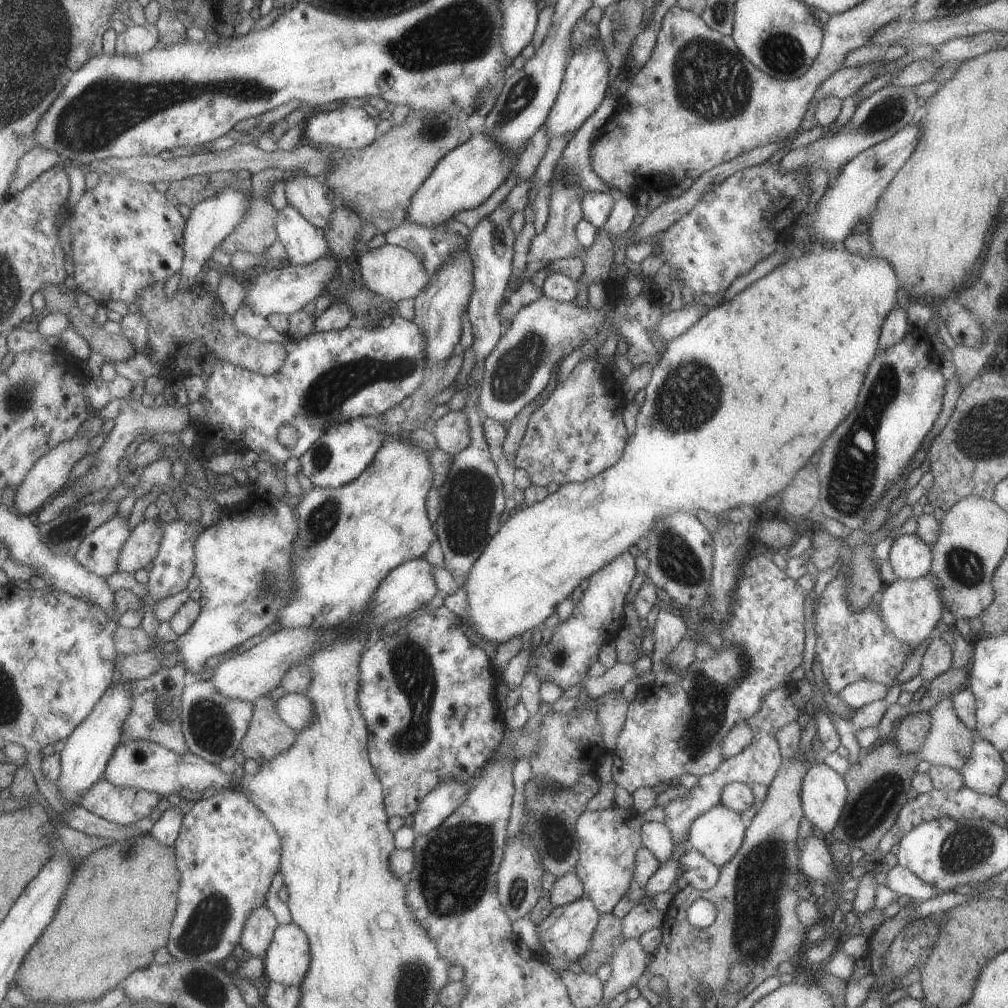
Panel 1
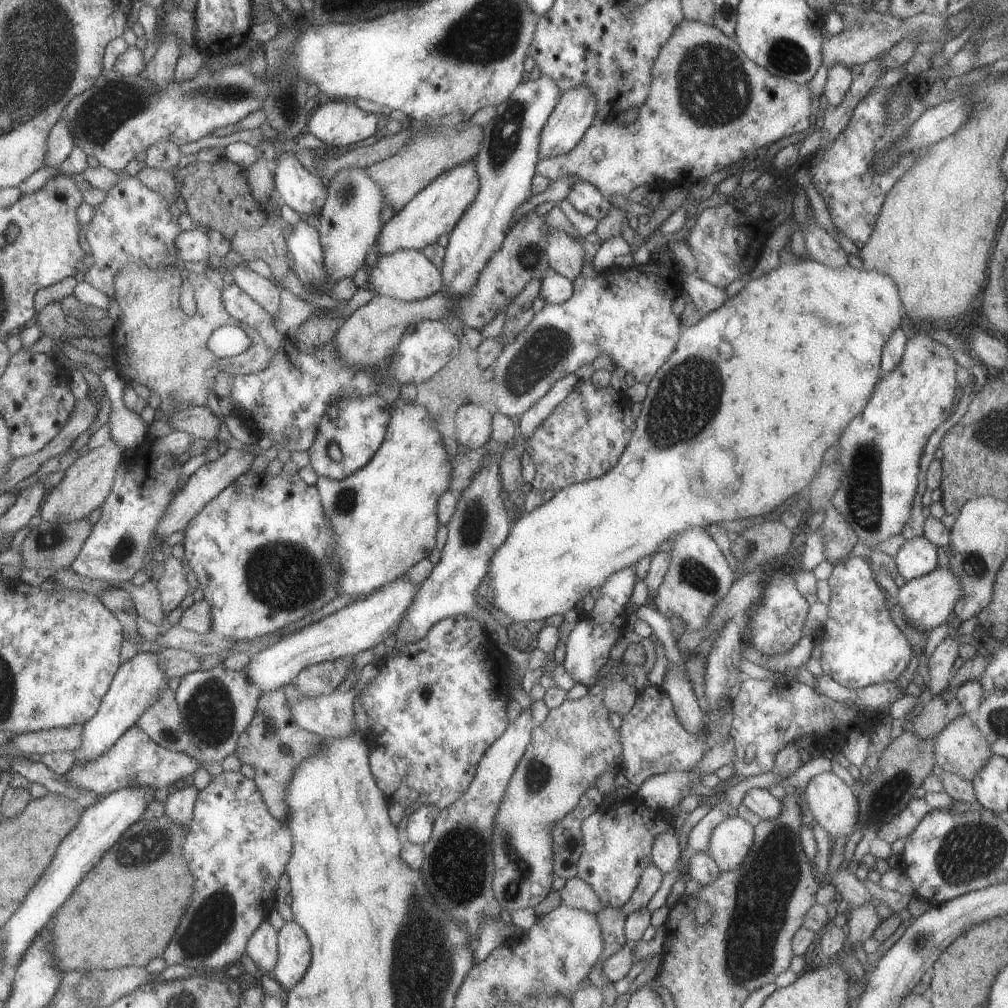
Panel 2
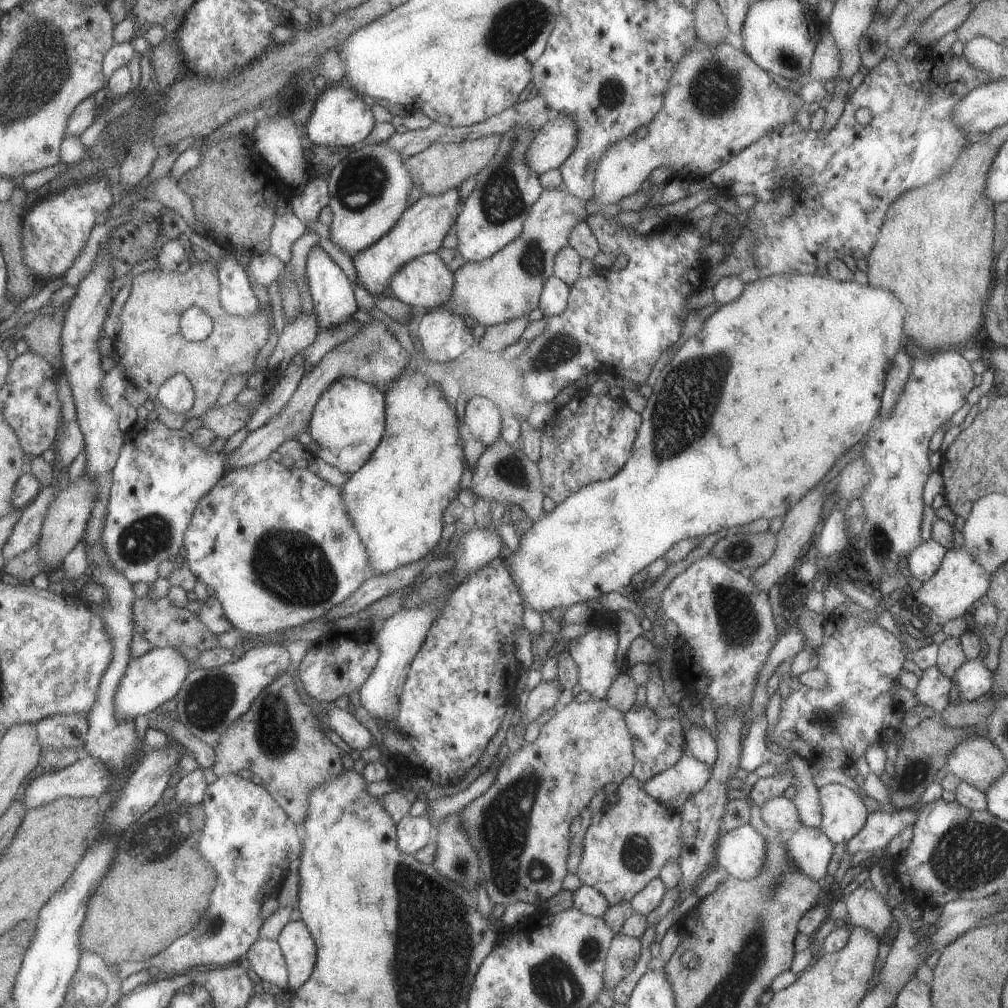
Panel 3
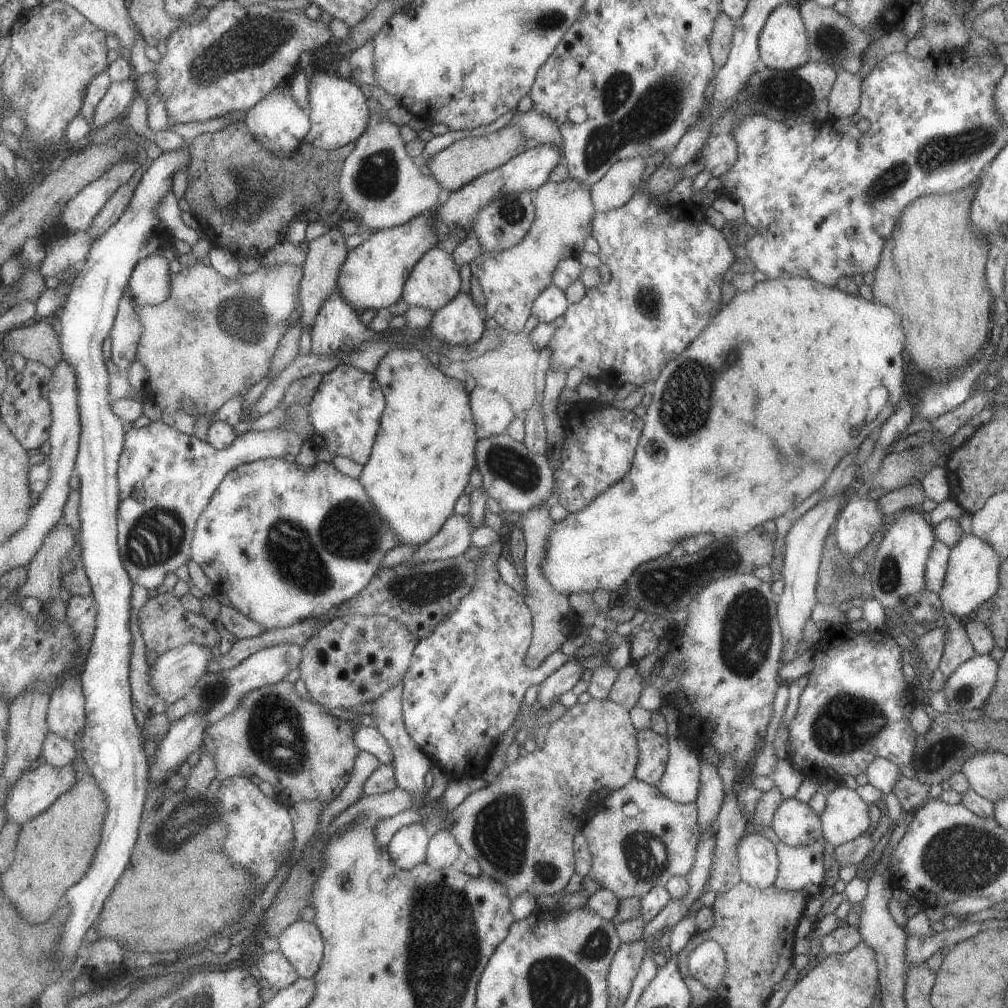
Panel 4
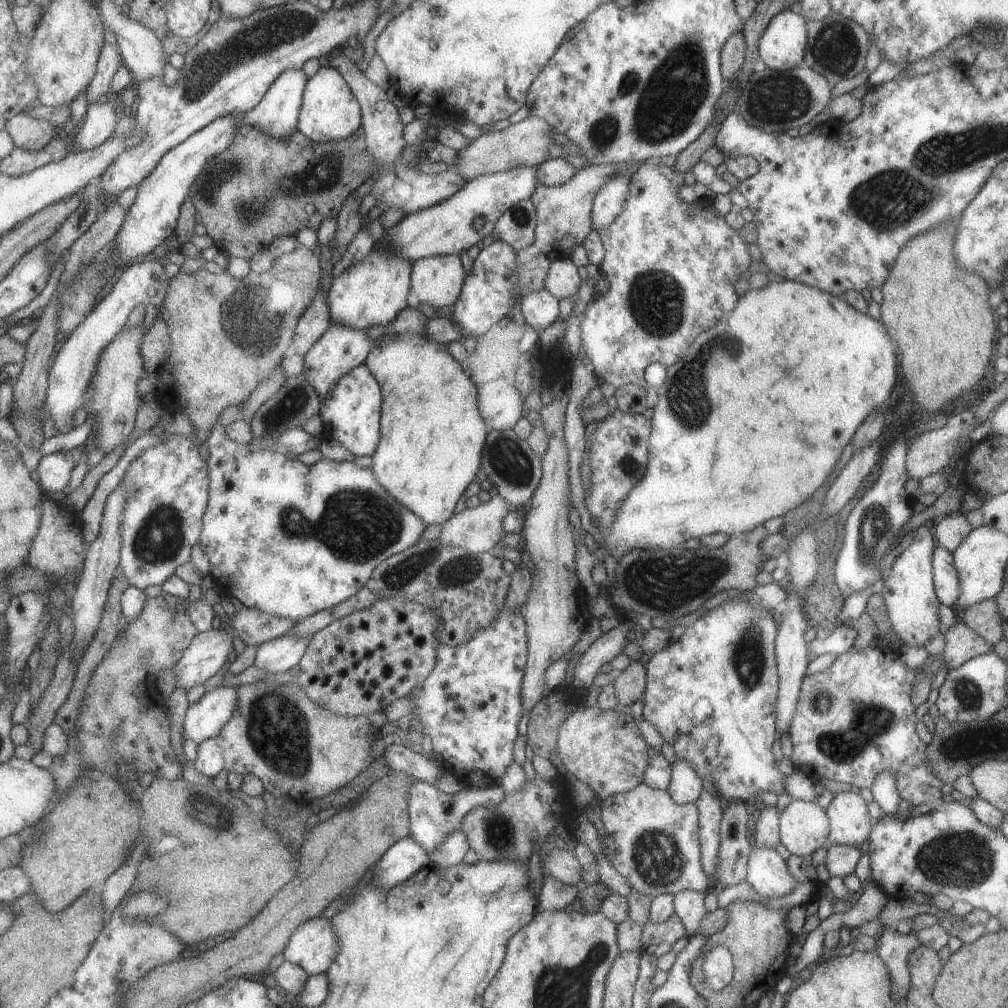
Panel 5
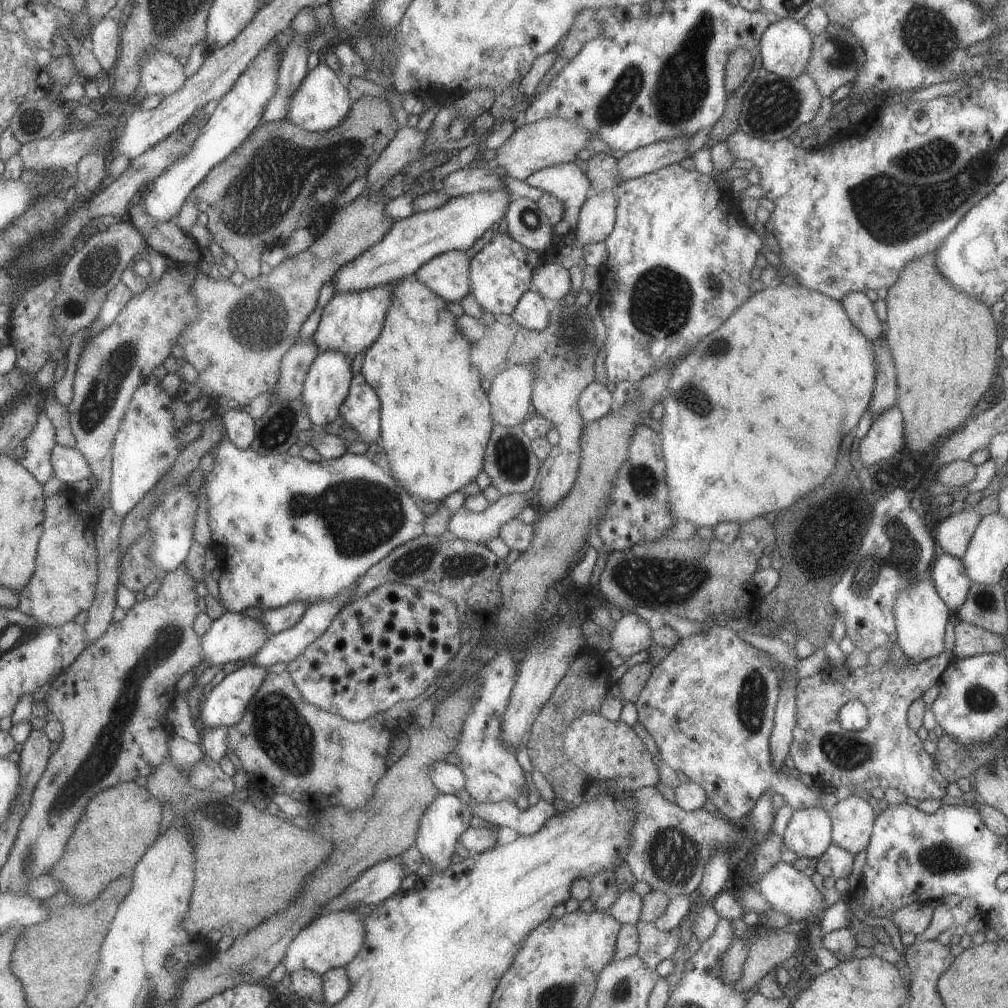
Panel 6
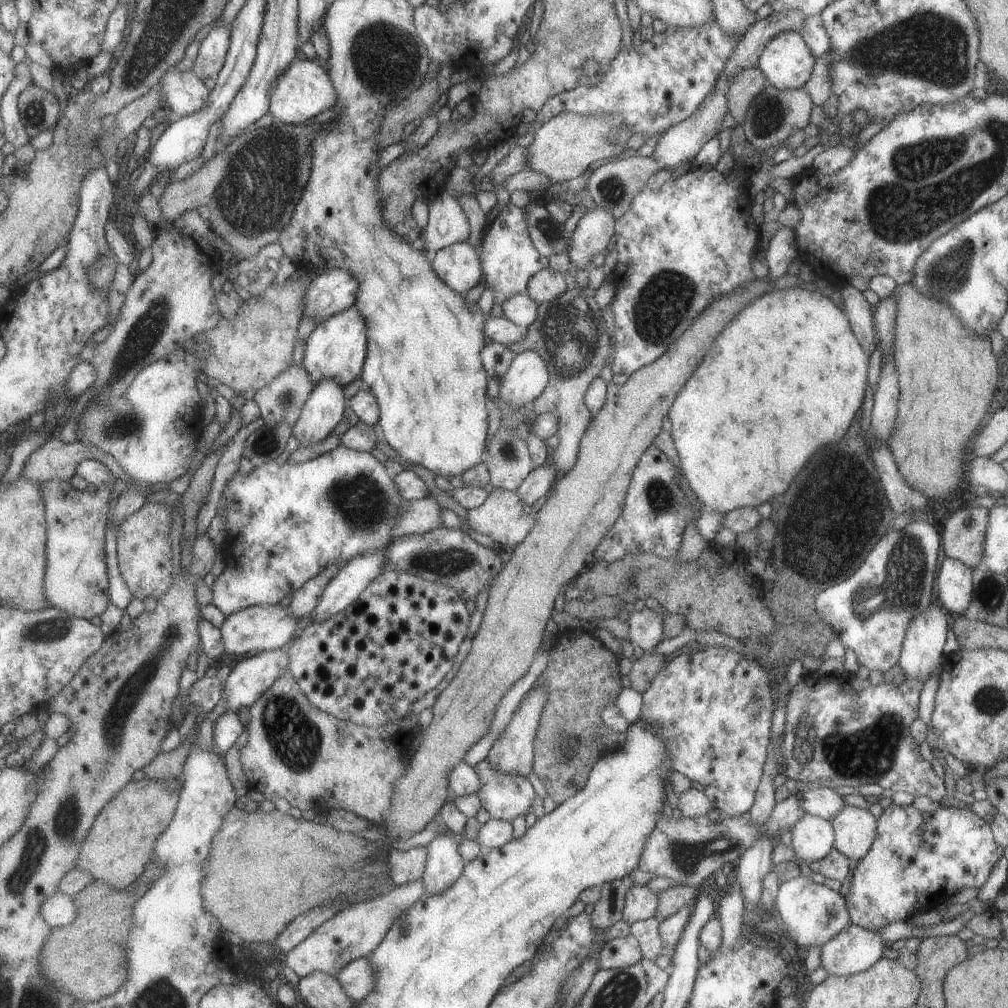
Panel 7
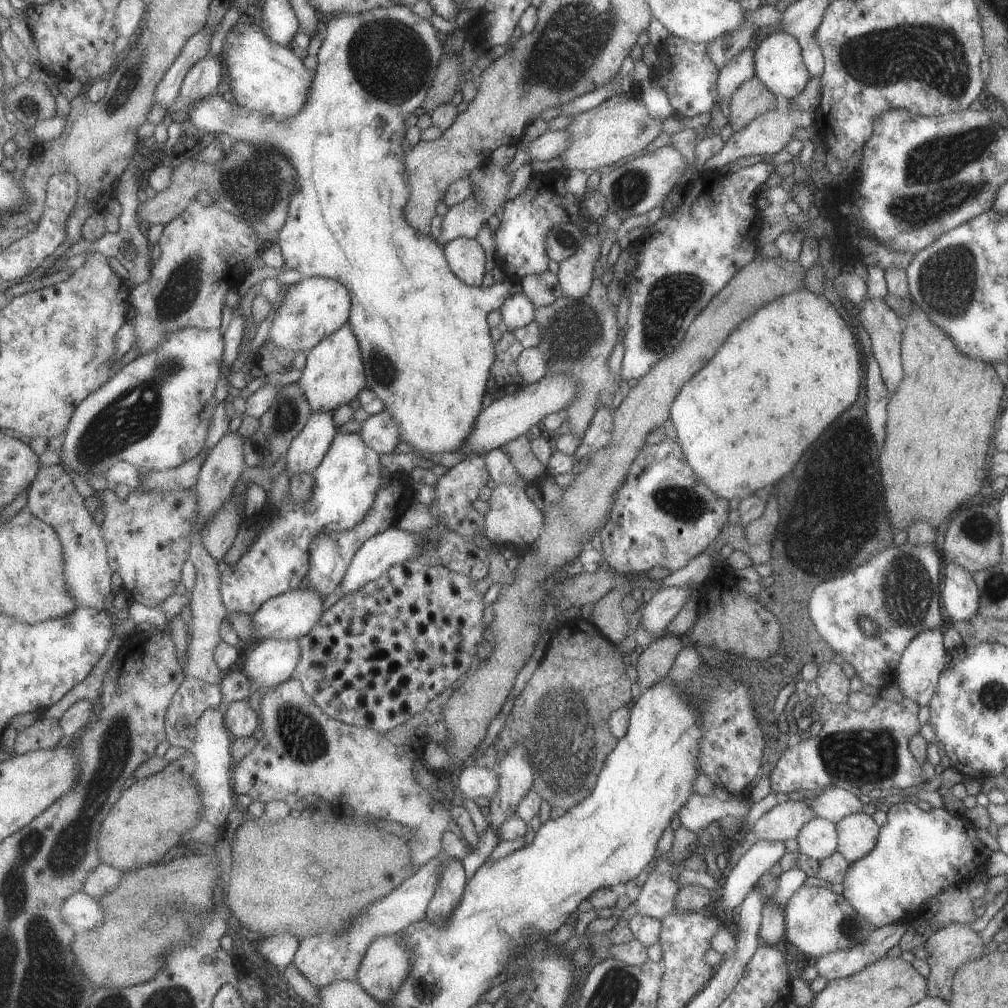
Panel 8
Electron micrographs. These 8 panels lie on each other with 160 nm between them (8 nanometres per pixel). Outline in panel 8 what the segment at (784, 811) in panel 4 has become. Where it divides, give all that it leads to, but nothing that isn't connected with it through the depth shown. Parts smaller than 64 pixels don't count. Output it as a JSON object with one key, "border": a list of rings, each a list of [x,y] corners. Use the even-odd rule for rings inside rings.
{"border":[[[821,817],[806,822],[796,836],[798,852],[817,860],[824,859],[836,850],[836,828],[833,823]]]}

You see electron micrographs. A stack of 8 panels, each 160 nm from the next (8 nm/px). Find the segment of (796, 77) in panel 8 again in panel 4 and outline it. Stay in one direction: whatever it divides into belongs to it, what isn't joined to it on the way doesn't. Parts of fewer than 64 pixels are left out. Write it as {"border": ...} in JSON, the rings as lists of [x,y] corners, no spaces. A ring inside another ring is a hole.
{"border":[[[783,3],[769,13],[758,34],[758,53],[764,66],[776,71],[793,70],[809,61],[805,27],[798,10]]]}

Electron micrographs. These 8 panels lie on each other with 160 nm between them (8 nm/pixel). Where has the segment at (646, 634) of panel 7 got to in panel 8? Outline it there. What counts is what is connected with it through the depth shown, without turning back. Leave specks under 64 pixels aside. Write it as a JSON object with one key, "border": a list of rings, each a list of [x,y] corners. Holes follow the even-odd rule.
{"border":[[[661,587],[643,604],[639,627],[653,635],[659,635],[666,624],[683,608],[693,587]]]}

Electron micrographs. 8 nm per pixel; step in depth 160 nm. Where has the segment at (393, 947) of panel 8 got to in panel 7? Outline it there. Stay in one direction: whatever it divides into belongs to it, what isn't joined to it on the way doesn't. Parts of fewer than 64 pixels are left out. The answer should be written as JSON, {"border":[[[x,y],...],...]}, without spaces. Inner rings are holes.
{"border":[[[369,955],[348,962],[337,973],[335,978],[341,984],[341,988],[344,988],[344,991],[357,1003],[363,1000],[373,990],[375,986],[374,981],[376,980],[374,977],[374,968],[370,965]]]}

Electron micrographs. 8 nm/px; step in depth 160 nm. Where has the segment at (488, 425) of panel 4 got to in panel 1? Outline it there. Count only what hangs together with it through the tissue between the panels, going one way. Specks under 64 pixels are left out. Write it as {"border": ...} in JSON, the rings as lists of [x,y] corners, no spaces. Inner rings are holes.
{"border":[[[461,409],[448,411],[436,420],[431,434],[436,440],[437,448],[443,452],[452,455],[461,452],[470,441],[465,413]]]}

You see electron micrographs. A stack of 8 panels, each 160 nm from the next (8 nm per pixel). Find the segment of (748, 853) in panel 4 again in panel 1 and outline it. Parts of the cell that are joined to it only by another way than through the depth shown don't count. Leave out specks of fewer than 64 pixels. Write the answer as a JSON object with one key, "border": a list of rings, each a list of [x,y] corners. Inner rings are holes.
{"border":[[[717,804],[697,815],[688,828],[686,836],[688,847],[698,850],[707,860],[715,866],[723,866],[741,846],[744,837],[745,823],[741,820],[739,813]]]}

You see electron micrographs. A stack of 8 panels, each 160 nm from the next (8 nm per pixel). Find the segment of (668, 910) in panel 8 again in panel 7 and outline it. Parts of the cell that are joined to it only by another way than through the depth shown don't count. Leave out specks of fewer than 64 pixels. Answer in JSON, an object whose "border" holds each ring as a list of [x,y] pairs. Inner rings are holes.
{"border":[[[647,885],[628,887],[624,896],[622,920],[628,925],[653,917],[658,907],[658,893]]]}

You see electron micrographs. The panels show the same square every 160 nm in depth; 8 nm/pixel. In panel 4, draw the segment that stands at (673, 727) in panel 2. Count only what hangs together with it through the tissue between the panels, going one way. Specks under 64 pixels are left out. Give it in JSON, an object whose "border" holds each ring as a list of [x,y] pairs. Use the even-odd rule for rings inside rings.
{"border":[[[651,728],[636,730],[638,761],[634,768],[634,778],[651,786],[657,786],[663,774],[668,757],[668,739],[658,735]]]}

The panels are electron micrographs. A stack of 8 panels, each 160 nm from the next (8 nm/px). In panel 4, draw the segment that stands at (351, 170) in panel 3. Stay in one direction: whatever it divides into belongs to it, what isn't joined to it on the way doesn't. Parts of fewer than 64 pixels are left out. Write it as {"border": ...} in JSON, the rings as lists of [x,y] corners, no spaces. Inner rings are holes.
{"border":[[[369,110],[365,130],[354,140],[353,150],[345,157],[341,172],[337,177],[337,188],[340,200],[347,205],[346,217],[372,228],[372,232],[399,226],[417,215],[435,209],[437,194],[442,188],[433,178],[433,175],[423,175],[415,166],[405,150],[405,142],[401,138],[399,127],[389,120],[387,115]]]}

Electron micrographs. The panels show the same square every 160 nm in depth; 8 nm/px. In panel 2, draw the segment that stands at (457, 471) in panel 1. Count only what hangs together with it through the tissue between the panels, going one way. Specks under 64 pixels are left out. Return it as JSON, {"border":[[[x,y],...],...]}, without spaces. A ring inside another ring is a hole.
{"border":[[[485,454],[482,466],[478,467],[477,474],[470,479],[469,486],[457,494],[457,506],[449,522],[445,524],[448,532],[445,544],[440,550],[440,559],[433,564],[428,577],[417,585],[413,602],[403,613],[397,630],[393,633],[395,644],[390,650],[391,653],[407,643],[421,640],[439,619],[465,615],[482,622],[484,630],[503,656],[507,656],[512,667],[517,667],[520,677],[524,670],[527,671],[527,653],[512,647],[506,628],[497,623],[495,615],[491,616],[475,602],[475,596],[488,571],[489,559],[509,534],[510,523],[505,515],[503,500],[499,497],[502,488],[499,473],[497,460],[493,455]]]}

